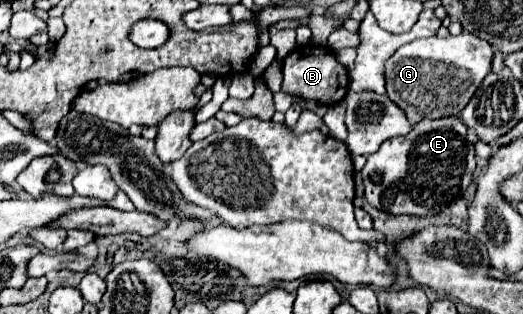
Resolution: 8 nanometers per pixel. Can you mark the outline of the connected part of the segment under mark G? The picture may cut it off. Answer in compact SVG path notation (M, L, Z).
M462 31L458 37L426 37L402 45L384 65L386 95L408 117L412 125L420 119L440 119L448 115L460 115L482 79L490 73L492 45Z

